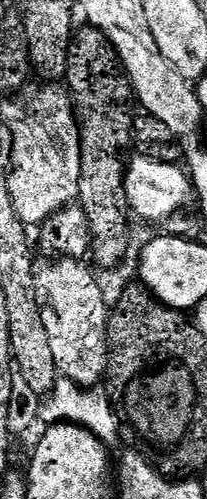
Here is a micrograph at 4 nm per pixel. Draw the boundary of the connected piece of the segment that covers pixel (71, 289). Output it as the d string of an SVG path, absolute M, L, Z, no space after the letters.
M73 257L51 260L51 265L39 268L35 275L36 299L43 313L45 330L48 331L49 346L55 367L63 378L81 387L95 387L103 384L106 369L110 365L110 350L108 348L108 305L102 294L102 285L94 278L95 270L89 264Z

